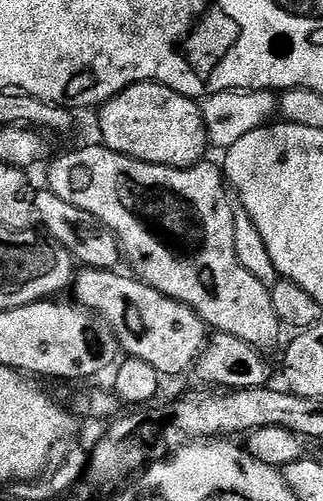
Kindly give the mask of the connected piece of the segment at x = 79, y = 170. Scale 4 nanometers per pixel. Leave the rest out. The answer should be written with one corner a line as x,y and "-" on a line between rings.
104,145
97,146
87,151
70,151
58,160
55,158
46,175
50,182
48,190
56,193
60,201
68,201
68,205
76,205
76,209
84,209
84,213
92,213
92,217
104,221
104,225
116,233
125,266
130,266
129,270
152,289
191,307
206,322
207,328
240,337
240,341
248,341
248,345
259,349
272,346
284,328
278,322
276,309
272,309
270,287
262,284
238,260
238,239
234,236
235,204
228,194
223,168
213,167
210,161
200,162
195,167
152,165
116,153

